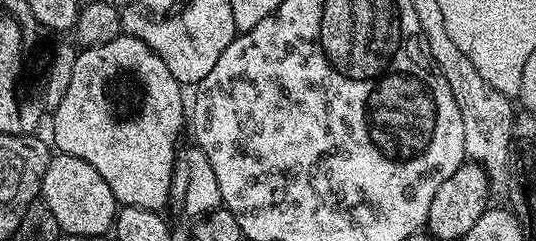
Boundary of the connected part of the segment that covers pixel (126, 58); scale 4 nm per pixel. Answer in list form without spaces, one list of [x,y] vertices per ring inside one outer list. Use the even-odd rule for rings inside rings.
[[[125,33],[112,41],[102,43],[99,47],[87,47],[79,50],[76,65],[72,69],[72,81],[68,85],[68,93],[64,93],[64,101],[60,101],[60,105],[53,108],[52,111],[52,115],[54,115],[53,146],[61,154],[80,157],[80,161],[88,161],[88,165],[92,165],[92,169],[96,169],[96,173],[100,173],[100,177],[104,177],[108,189],[112,189],[114,200],[121,206],[161,212],[162,206],[171,202],[170,185],[176,158],[174,150],[178,147],[178,134],[182,131],[182,91],[183,88],[176,81],[176,77],[172,77],[168,65],[164,65],[164,61],[160,61],[157,53],[148,49],[148,45],[144,45],[139,39],[134,39]]]

